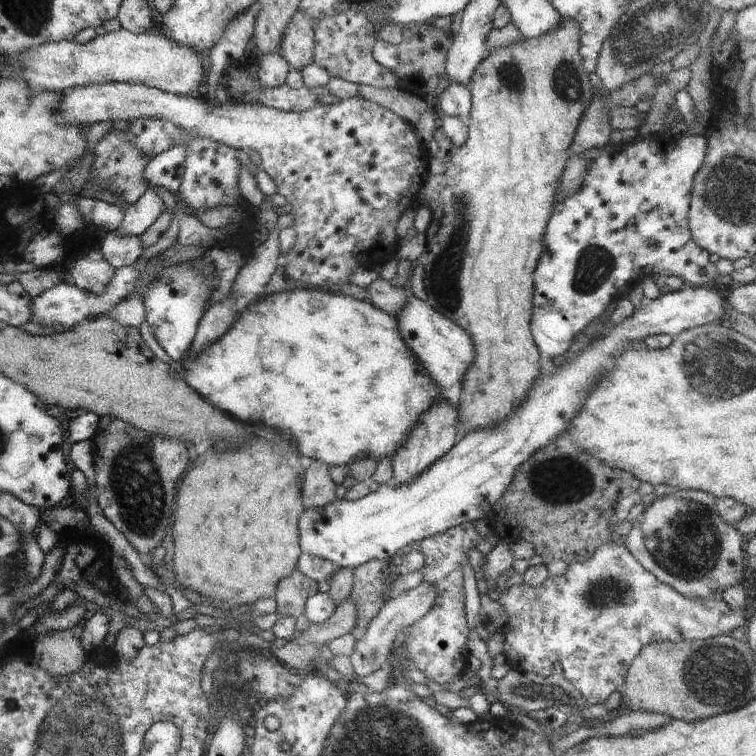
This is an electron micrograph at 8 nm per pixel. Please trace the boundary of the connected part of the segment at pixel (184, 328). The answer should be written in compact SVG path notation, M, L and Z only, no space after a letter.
M203 255L191 261L192 264L186 264L182 268L167 267L166 272L152 282L143 298L145 320L152 328L158 344L172 360L179 362L182 362L189 352L200 320L208 310L206 306L210 304L209 301L219 284L216 265L210 257Z

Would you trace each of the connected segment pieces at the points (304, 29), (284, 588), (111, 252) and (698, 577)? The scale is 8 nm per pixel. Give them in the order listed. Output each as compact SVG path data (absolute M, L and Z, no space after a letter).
M297 10L286 24L284 36L280 40L279 54L292 69L300 71L313 62L313 29L312 20L308 20L308 16L304 16L304 12L300 10Z
M294 570L290 576L278 582L274 596L277 600L277 613L297 619L304 613L306 600L318 592L318 582Z
M117 230L109 231L102 243L101 253L104 260L115 270L136 264L144 248L138 236L120 234Z
M676 489L672 494L657 497L651 506L645 508L624 541L628 552L652 576L690 600L712 599L717 592L723 593L728 587L740 585L744 567L747 566L745 545L745 536L719 515L717 498L710 493L692 489Z

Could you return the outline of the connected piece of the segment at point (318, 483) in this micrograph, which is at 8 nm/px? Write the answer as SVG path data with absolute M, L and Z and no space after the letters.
M313 461L305 468L302 476L302 504L305 509L318 507L334 502L336 485L330 478L329 465L320 461Z

